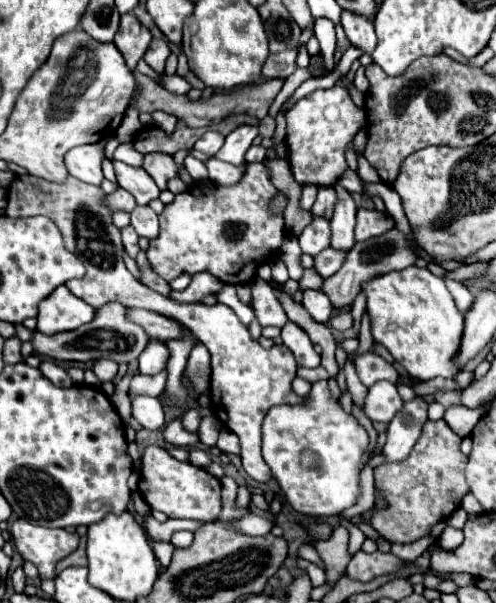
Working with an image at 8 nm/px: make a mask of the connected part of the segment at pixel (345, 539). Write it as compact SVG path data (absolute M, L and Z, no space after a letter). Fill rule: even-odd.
M337 526L327 540L317 540L315 548L325 564L325 576L329 584L335 584L343 578L345 566L351 560L349 554L349 532L343 526Z

